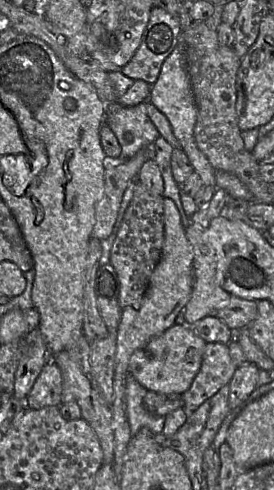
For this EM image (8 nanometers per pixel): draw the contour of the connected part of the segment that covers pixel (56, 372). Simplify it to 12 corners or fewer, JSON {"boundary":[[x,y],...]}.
{"boundary":[[49,359],[25,407],[60,407],[61,370]]}

